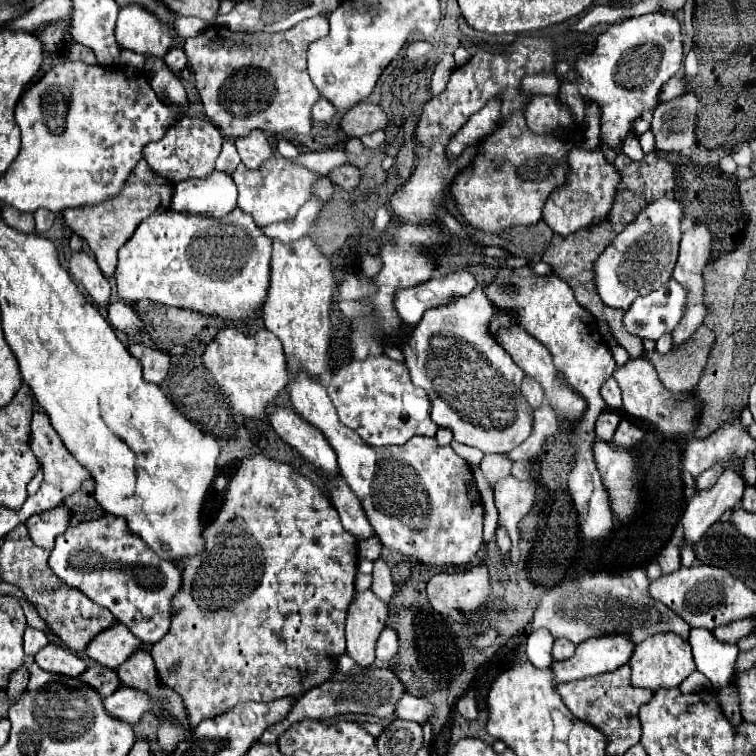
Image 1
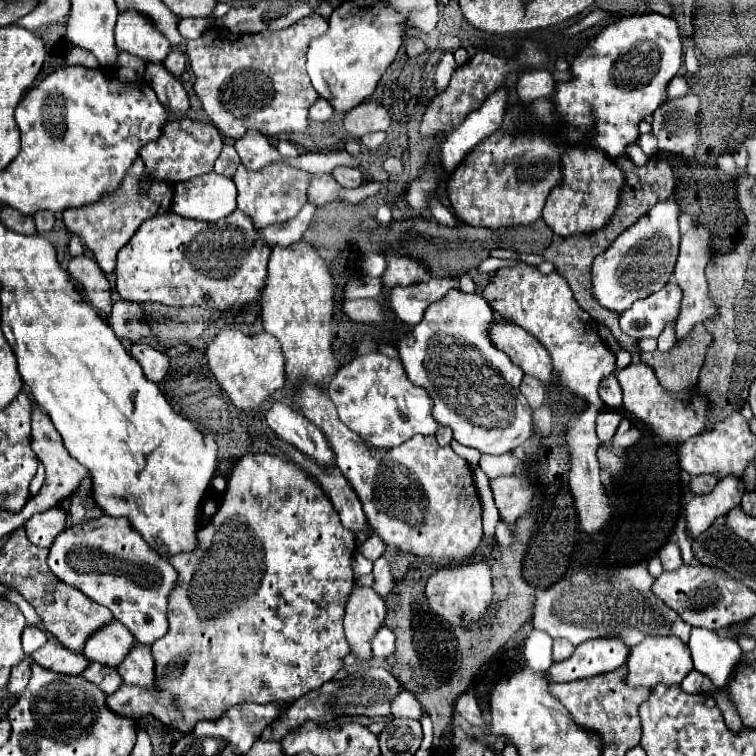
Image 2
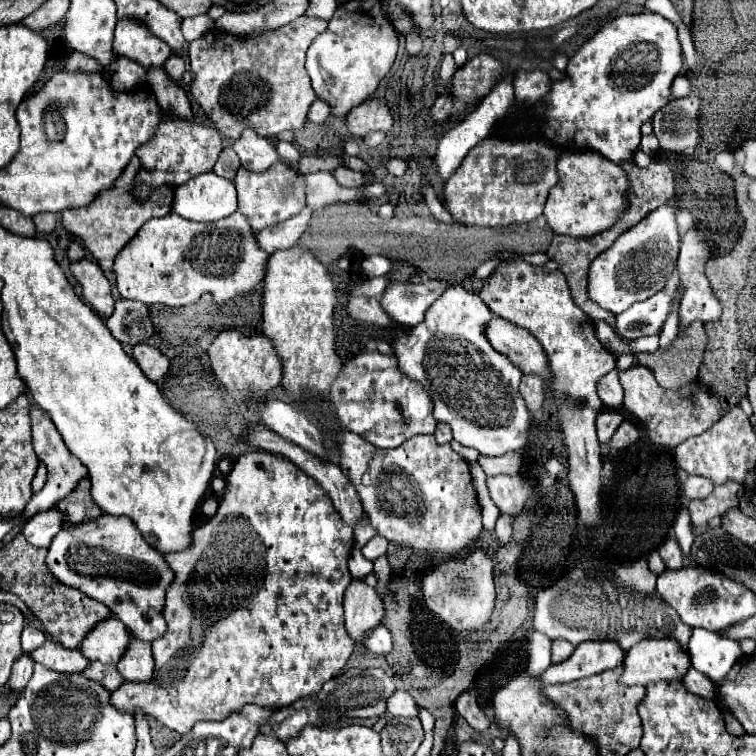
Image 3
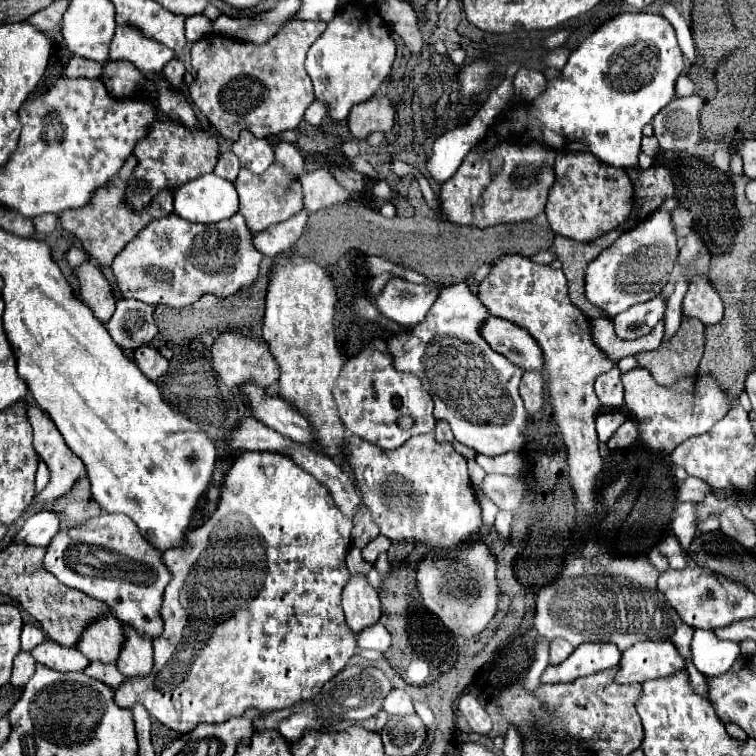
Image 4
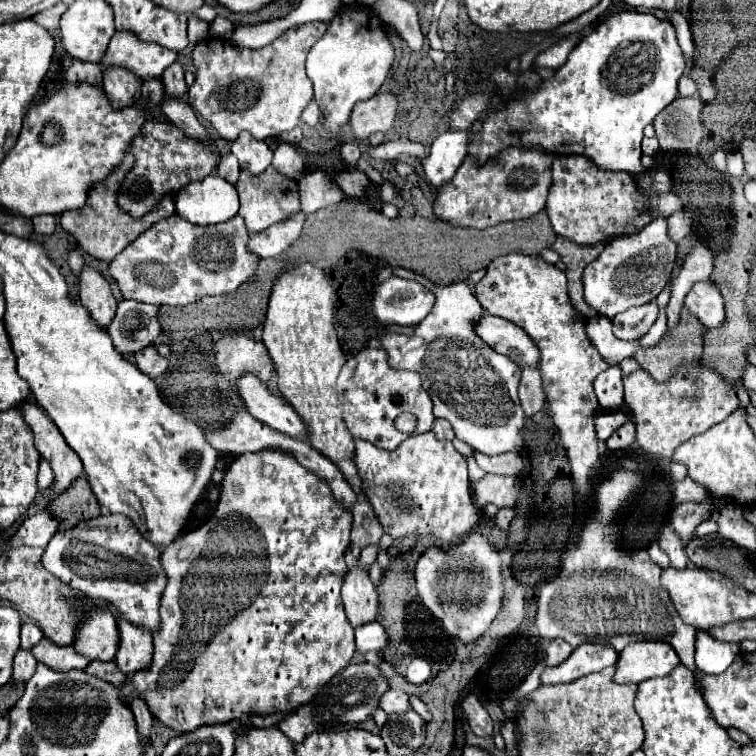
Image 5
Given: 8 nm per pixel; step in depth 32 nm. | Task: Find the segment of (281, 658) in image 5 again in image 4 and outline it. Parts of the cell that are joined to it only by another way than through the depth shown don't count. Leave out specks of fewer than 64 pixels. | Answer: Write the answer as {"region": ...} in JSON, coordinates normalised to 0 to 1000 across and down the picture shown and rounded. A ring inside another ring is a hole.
{"region":[[[370,598],[317,601],[294,638],[294,656],[280,685],[265,698],[249,704],[246,717],[238,725],[222,725],[214,733],[214,743],[222,751],[228,767],[220,775],[217,796],[212,807],[212,815],[217,820],[217,836],[204,847],[204,884],[196,894],[167,897],[164,905],[153,913],[153,931],[164,937],[175,937],[177,929],[185,929],[217,960],[238,971],[246,971],[257,966],[259,958],[265,955],[296,955],[310,947],[320,947],[328,937],[339,937],[349,944],[357,944],[365,939],[386,937],[392,929],[415,923],[423,915],[423,910],[437,897],[442,897],[471,862],[471,844],[460,831],[455,820],[455,810],[450,804],[450,783],[463,762],[455,743],[458,730],[463,725],[463,701],[466,701],[466,688],[447,675],[434,646],[429,646],[429,640],[423,640],[415,630],[402,624],[384,603],[376,603]]]}

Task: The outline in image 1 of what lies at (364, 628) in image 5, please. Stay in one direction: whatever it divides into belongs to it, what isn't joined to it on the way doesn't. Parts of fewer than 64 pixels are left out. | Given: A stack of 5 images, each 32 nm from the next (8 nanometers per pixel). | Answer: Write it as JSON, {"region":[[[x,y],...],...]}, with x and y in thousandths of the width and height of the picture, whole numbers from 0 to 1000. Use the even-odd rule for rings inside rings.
{"region":[[[508,831],[497,847],[497,870],[503,876],[513,876],[526,862],[526,841],[519,831]]]}

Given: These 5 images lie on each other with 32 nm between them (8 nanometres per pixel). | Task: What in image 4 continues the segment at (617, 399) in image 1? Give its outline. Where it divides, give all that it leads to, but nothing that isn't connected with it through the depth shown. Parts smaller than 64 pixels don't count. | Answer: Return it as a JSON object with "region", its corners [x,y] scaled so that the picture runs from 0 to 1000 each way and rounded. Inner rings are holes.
{"region":[[[812,484],[810,489],[804,489],[804,492],[799,492],[788,500],[788,508],[786,508],[788,524],[794,526],[799,540],[817,542],[825,534],[825,519],[823,519],[825,513],[823,513],[823,505],[820,505],[820,495],[823,495],[820,487]]]}

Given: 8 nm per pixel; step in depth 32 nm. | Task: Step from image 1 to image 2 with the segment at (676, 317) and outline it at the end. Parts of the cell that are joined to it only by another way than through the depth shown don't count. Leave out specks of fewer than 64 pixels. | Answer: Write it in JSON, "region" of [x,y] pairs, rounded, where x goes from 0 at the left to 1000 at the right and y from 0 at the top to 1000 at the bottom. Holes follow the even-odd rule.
{"region":[[[881,376],[873,386],[844,397],[820,415],[820,434],[836,447],[870,447],[878,431],[897,421],[902,384],[897,376]]]}

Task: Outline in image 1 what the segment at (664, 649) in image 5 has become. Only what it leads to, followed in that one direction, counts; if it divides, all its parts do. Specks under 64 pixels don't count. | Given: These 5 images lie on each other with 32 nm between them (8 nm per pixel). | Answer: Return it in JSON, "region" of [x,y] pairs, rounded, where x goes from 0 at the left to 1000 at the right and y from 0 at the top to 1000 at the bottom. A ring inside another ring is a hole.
{"region":[[[865,839],[857,841],[852,849],[847,849],[833,873],[833,905],[836,907],[847,907],[847,910],[860,910],[862,915],[868,910],[894,910],[899,907],[899,902],[915,892],[921,886],[918,873],[915,873],[915,860],[910,857],[910,849],[905,849],[899,841],[894,839]]]}

